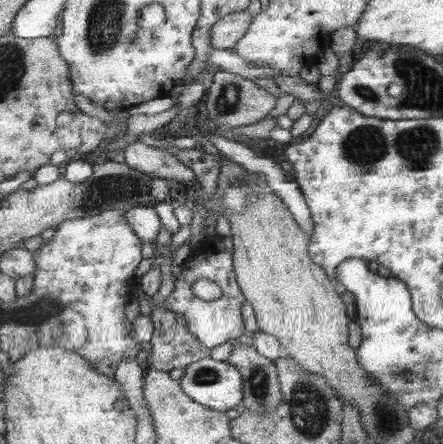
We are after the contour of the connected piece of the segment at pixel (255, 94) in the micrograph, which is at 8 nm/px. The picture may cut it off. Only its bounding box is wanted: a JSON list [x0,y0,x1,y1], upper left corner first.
[206,71,276,127]

